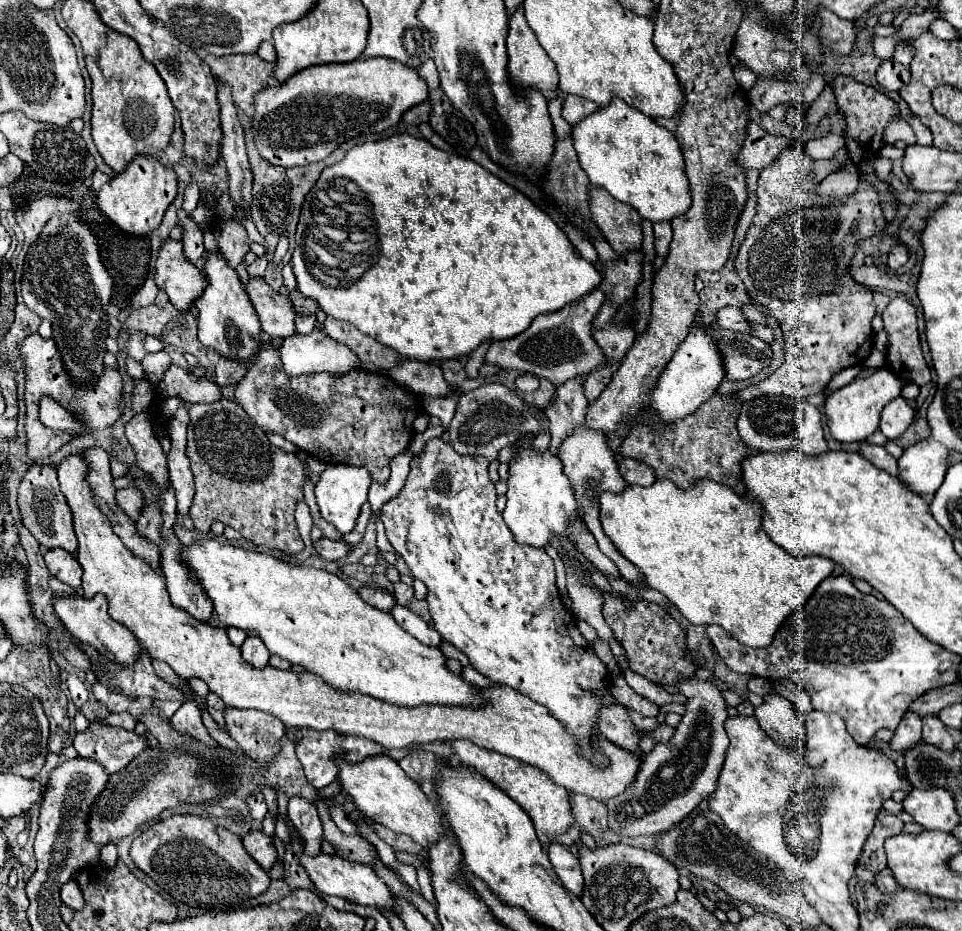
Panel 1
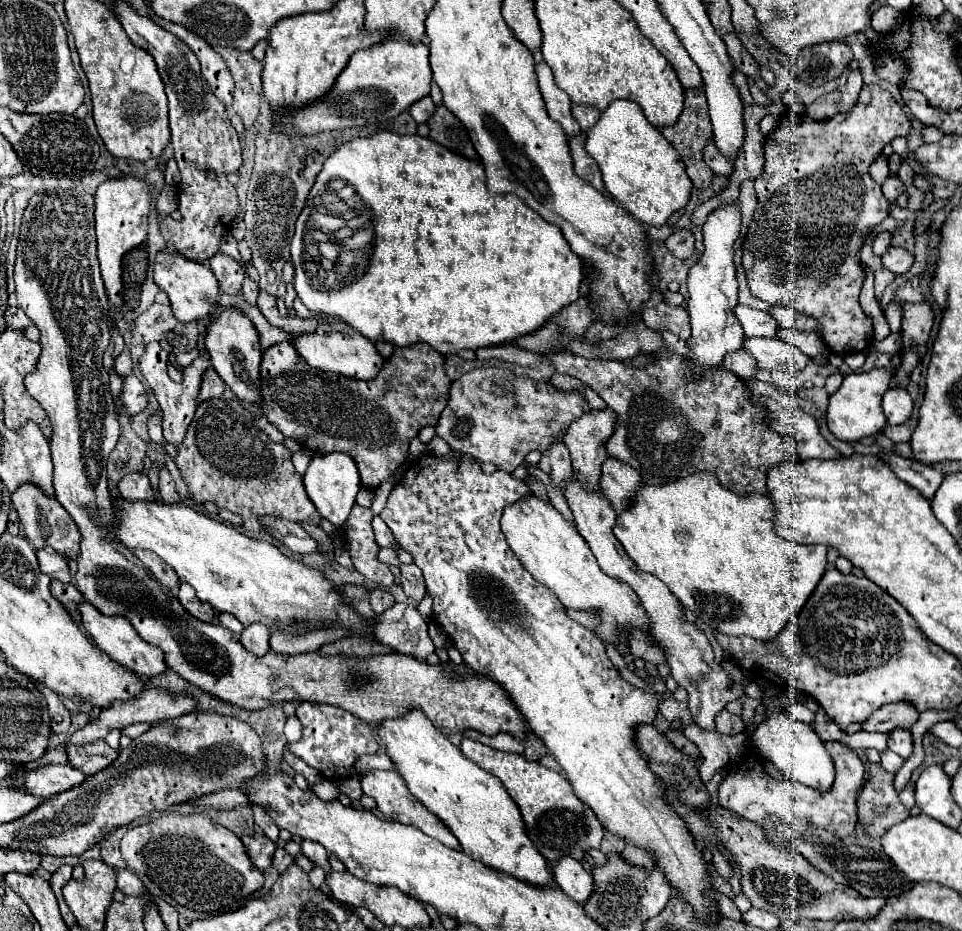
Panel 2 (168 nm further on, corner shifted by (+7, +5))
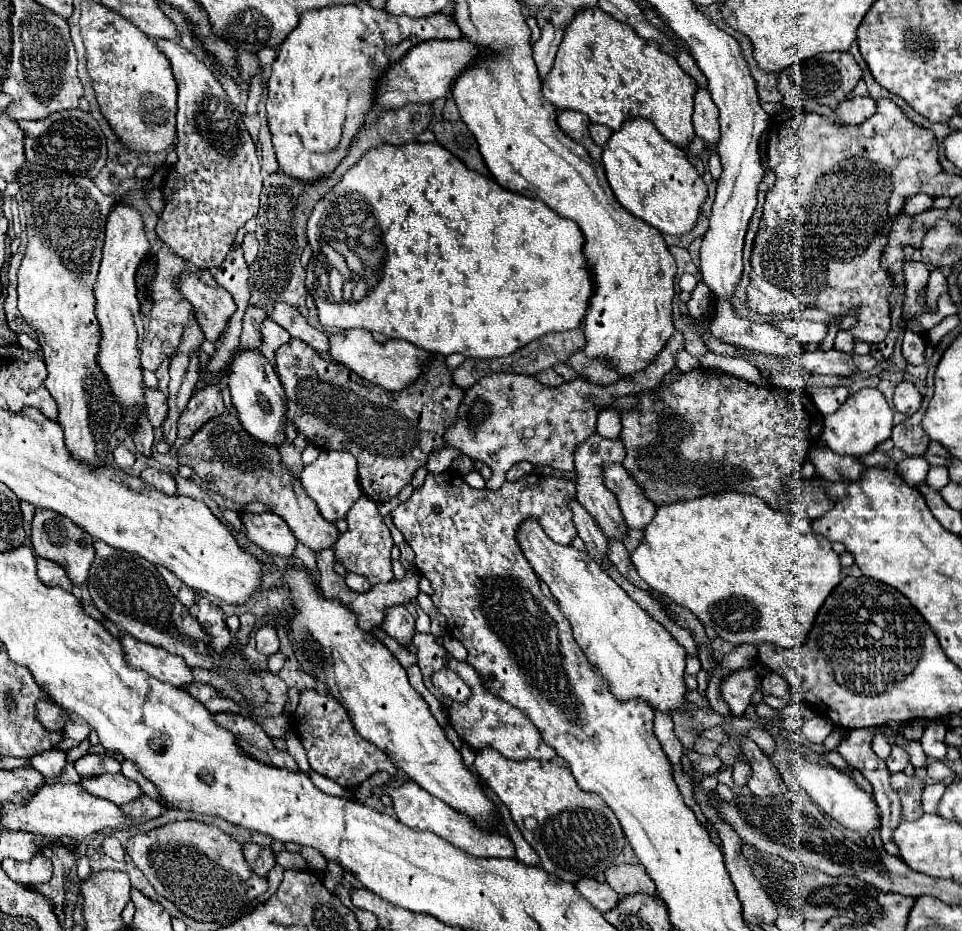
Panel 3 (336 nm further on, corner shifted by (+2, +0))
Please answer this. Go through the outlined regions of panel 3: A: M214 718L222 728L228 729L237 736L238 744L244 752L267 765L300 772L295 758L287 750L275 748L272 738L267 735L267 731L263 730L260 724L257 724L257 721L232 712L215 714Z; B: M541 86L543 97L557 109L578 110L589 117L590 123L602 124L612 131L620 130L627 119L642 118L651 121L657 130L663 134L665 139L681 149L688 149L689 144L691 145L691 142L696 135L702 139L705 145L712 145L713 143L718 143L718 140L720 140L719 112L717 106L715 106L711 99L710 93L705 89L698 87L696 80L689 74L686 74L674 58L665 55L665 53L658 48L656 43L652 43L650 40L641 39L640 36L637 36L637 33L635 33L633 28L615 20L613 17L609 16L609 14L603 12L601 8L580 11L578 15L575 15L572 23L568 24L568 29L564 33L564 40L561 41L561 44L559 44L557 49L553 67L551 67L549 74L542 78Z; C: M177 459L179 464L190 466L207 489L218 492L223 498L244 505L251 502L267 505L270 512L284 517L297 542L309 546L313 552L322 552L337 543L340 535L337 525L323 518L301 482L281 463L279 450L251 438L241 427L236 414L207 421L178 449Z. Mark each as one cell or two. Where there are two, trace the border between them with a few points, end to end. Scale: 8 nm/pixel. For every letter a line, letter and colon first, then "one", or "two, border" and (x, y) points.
A: one
B: two, border (698, 87), (694, 93), (693, 110), (691, 112), (691, 121), (696, 134)
C: one

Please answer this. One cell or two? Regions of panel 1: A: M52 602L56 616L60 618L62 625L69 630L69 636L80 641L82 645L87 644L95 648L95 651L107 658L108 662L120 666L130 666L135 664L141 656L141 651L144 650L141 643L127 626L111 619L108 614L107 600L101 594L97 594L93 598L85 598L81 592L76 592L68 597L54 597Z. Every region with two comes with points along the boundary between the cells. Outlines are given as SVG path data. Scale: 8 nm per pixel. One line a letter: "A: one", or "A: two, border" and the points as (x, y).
A: one

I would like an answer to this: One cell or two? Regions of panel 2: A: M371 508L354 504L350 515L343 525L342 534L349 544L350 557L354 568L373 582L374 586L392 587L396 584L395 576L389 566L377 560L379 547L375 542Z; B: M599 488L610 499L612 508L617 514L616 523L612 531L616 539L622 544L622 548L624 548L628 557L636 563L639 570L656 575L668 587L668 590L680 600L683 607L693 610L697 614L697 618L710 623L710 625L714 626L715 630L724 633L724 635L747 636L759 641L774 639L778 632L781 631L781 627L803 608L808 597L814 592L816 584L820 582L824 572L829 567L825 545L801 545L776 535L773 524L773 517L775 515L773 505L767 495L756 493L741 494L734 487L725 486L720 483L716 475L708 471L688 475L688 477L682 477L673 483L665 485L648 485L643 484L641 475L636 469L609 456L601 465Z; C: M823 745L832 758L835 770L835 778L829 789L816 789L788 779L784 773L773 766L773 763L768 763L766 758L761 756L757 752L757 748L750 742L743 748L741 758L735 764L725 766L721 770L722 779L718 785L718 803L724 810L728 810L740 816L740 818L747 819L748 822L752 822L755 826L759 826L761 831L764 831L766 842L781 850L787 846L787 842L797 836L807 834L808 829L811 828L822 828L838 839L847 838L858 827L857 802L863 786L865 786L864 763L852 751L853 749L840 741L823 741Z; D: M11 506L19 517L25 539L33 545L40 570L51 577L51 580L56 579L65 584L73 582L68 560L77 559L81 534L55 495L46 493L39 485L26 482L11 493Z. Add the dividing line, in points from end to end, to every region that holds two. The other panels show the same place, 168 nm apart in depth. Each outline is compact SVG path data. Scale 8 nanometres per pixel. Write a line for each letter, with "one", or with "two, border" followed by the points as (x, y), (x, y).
A: one
B: two, border (642, 484), (635, 489), (628, 505), (617, 514)
C: one
D: two, border (35, 550), (48, 545), (67, 560)

